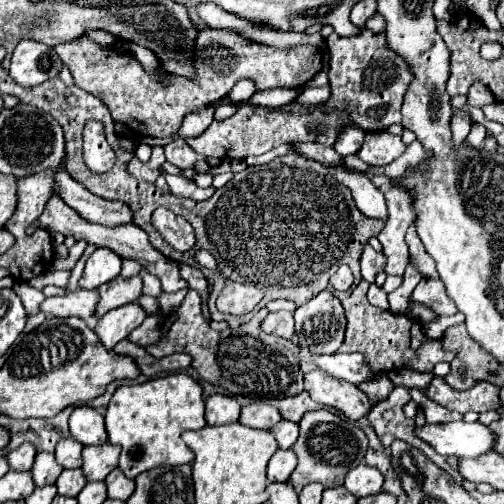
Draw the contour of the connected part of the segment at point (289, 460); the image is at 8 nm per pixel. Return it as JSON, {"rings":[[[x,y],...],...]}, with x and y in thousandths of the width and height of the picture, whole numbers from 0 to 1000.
{"rings":[[[548,893],[548,901],[532,917],[532,952],[536,956],[567,956],[587,929],[587,901],[583,893]]]}

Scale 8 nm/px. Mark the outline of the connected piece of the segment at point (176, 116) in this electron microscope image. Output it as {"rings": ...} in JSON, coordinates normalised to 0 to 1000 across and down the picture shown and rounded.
{"rings":[[[413,56],[393,63],[385,155],[365,155],[333,143],[313,127],[310,143],[290,143],[270,111],[254,103],[230,103],[222,91],[198,91],[171,67],[151,79],[115,87],[115,111],[139,135],[155,175],[198,194],[226,238],[258,250],[262,258],[329,274],[353,262],[373,222],[389,222],[405,210],[421,210],[448,194],[460,171],[476,159],[500,159],[512,179],[540,175],[595,175],[639,135],[639,107],[619,91],[583,91],[571,99],[536,95],[516,83],[500,83],[464,60]]]}

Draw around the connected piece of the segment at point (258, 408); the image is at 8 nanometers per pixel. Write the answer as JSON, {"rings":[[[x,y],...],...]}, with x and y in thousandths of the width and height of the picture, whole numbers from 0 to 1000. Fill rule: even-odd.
{"rings":[[[524,798],[492,802],[476,817],[476,841],[492,845],[492,849],[524,849],[524,853],[532,853],[556,833],[560,833],[556,817],[544,806],[524,802]]]}

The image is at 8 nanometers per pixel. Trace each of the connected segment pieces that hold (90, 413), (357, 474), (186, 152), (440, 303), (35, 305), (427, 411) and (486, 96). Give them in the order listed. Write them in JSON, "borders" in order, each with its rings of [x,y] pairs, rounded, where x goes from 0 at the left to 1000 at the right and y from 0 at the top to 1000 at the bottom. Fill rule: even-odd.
{"borders":[[[[151,806],[139,821],[139,861],[167,885],[206,881],[214,869],[206,825],[179,806]]],[[[710,921],[706,929],[690,933],[683,968],[694,980],[702,980],[706,988],[718,988],[718,984],[734,984],[734,980],[754,976],[758,956],[762,956],[762,948],[746,929],[726,925],[726,921]]],[[[349,274],[337,286],[329,286],[325,290],[325,302],[329,302],[329,317],[341,321],[341,325],[349,325],[361,337],[381,333],[393,317],[409,317],[405,306],[385,302],[361,274]]],[[[857,552],[837,556],[837,560],[821,571],[817,591],[821,591],[821,595],[833,595],[837,603],[845,603],[853,615],[861,615],[861,619],[869,619],[869,623],[893,623],[893,619],[901,615],[897,595],[889,595],[889,587],[885,587],[885,579],[881,579],[877,556],[857,556]]],[[[28,560],[24,571],[28,571],[32,583],[44,591],[44,599],[48,599],[48,607],[52,607],[52,619],[56,619],[56,623],[79,619],[79,603],[83,603],[87,591],[91,591],[79,575],[63,571],[56,560]]],[[[813,770],[813,782],[817,782],[817,794],[821,794],[821,798],[839,806],[843,831],[851,841],[887,839],[899,835],[899,831],[917,829],[913,819],[885,813],[887,810],[845,790],[833,774]]],[[[944,163],[944,167],[933,171],[929,190],[933,190],[933,198],[925,202],[925,214],[960,214],[960,210],[968,210],[968,206],[980,202],[980,190],[968,179],[968,171],[952,167],[952,163]]]]}

